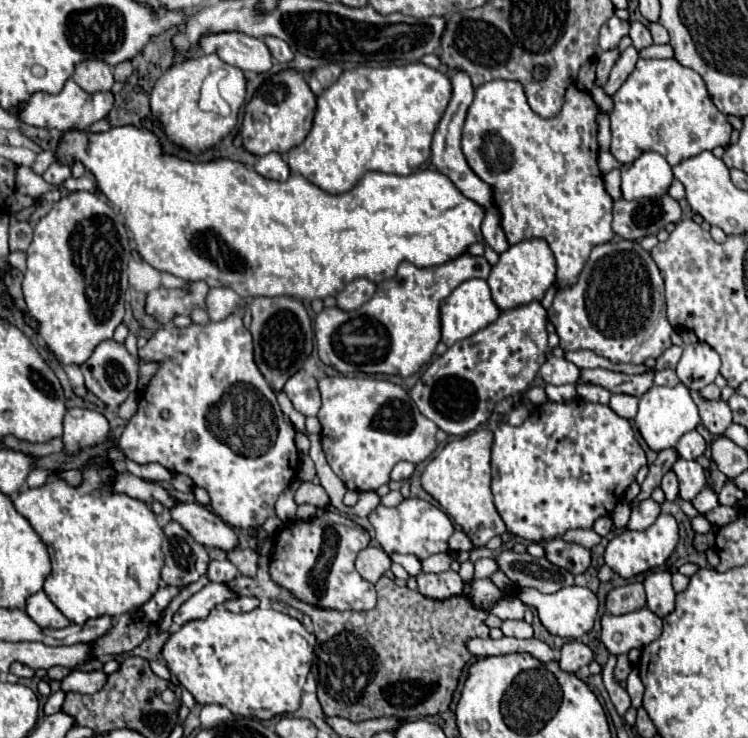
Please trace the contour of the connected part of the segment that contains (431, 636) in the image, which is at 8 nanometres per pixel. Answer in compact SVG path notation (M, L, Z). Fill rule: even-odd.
M260 556L256 578L236 578L228 586L240 596L282 600L312 618L320 706L326 716L342 716L350 722L380 716L398 716L408 722L444 712L452 702L458 674L470 658L464 642L474 636L488 638L488 626L484 624L488 612L474 608L464 594L432 600L396 586L388 576L376 582L378 602L368 612L326 610L296 600L292 592L272 580L266 556Z

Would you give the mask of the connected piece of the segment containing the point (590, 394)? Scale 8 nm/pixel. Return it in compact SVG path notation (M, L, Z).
M578 384L578 396L582 400L588 400L588 402L600 402L600 404L608 404L608 398L610 398L610 392L606 388L600 388L598 384Z

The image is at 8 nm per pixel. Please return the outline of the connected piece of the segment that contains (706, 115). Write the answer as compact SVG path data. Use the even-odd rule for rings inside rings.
M640 58L634 72L612 100L610 152L622 164L636 160L642 152L654 150L674 166L702 150L714 150L716 146L726 146L730 142L732 126L708 98L704 80L694 70L684 68L678 60Z

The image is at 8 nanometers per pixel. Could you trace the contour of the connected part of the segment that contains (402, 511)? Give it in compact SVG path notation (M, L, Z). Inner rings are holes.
M406 498L402 504L398 504L398 508L388 508L380 504L370 512L368 520L376 530L376 540L386 552L412 554L418 560L424 560L438 552L448 552L448 538L454 532L450 518L440 508L420 498Z

